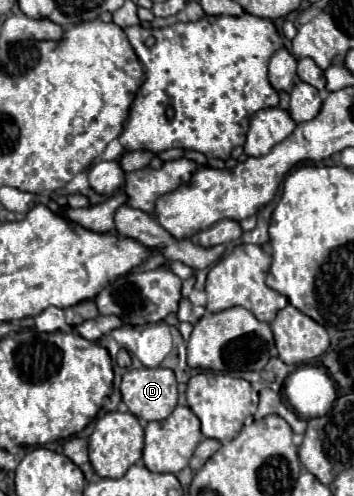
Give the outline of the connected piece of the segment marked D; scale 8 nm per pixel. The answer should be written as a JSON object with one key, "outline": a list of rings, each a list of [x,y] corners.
{"outline":[[[162,367],[128,371],[122,377],[120,391],[130,413],[146,423],[166,419],[178,403],[174,373]]]}

